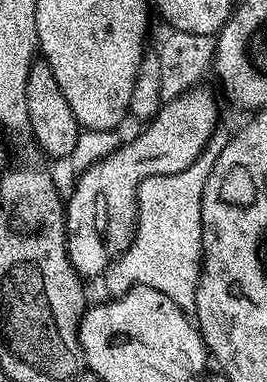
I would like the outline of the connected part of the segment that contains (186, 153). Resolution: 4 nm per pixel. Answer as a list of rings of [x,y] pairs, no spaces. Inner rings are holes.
[[[198,84],[182,92],[178,98],[164,101],[158,108],[157,114],[148,119],[146,128],[142,134],[137,134],[133,139],[122,141],[118,150],[111,151],[106,158],[100,158],[91,168],[87,168],[82,174],[76,175],[77,183],[73,186],[69,198],[64,203],[65,207],[65,247],[69,253],[71,264],[75,272],[82,279],[97,278],[106,273],[109,267],[124,254],[132,242],[133,231],[137,221],[137,189],[143,180],[147,180],[156,174],[174,174],[183,172],[205,150],[205,145],[218,133],[217,126],[217,98],[218,95]]]

